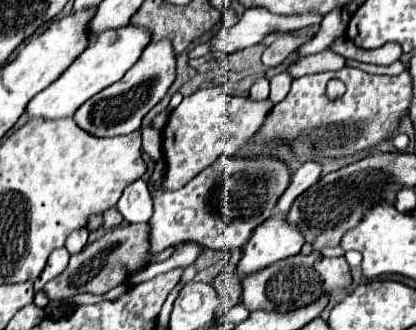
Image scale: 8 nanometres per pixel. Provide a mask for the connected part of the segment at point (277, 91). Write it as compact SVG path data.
M281 72L281 74L273 76L271 78L271 96L269 96L269 100L273 104L277 104L289 92L289 86L291 86L291 78L287 74Z

